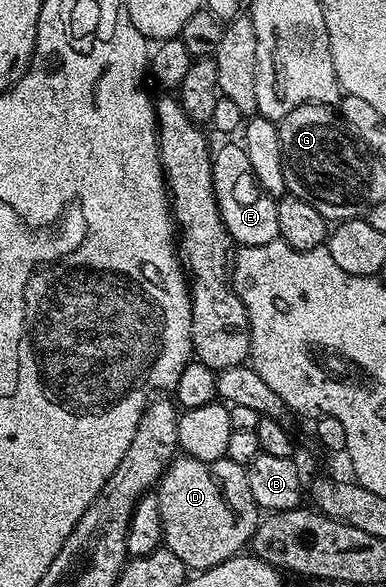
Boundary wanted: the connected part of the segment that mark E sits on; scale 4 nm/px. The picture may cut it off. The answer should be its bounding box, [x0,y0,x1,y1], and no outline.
[213,141,279,247]

